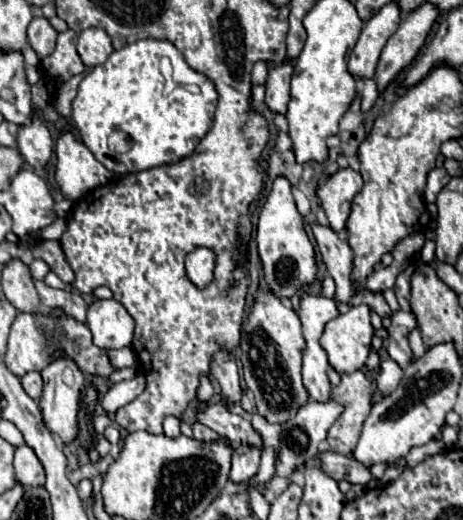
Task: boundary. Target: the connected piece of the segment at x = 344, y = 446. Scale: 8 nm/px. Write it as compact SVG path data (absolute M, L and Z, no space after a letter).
M363 371L345 373L341 375L341 383L335 389L331 389L331 393L335 401L343 403L345 411L335 421L335 425L327 435L327 441L331 445L329 449L341 455L349 455L359 439L363 419L367 419L371 411L371 397L373 397L371 379Z

